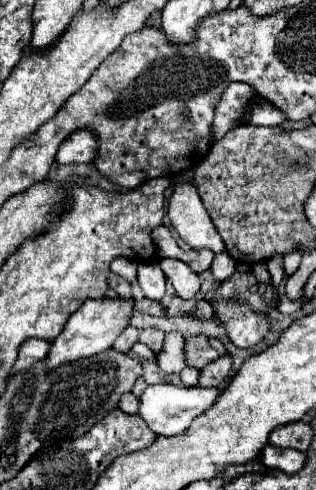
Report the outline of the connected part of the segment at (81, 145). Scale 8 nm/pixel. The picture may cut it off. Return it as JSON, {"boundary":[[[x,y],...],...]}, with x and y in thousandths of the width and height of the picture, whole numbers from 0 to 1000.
{"boundary":[[[288,263],[231,267],[187,300],[187,333],[294,333],[307,320],[307,276]]]}

